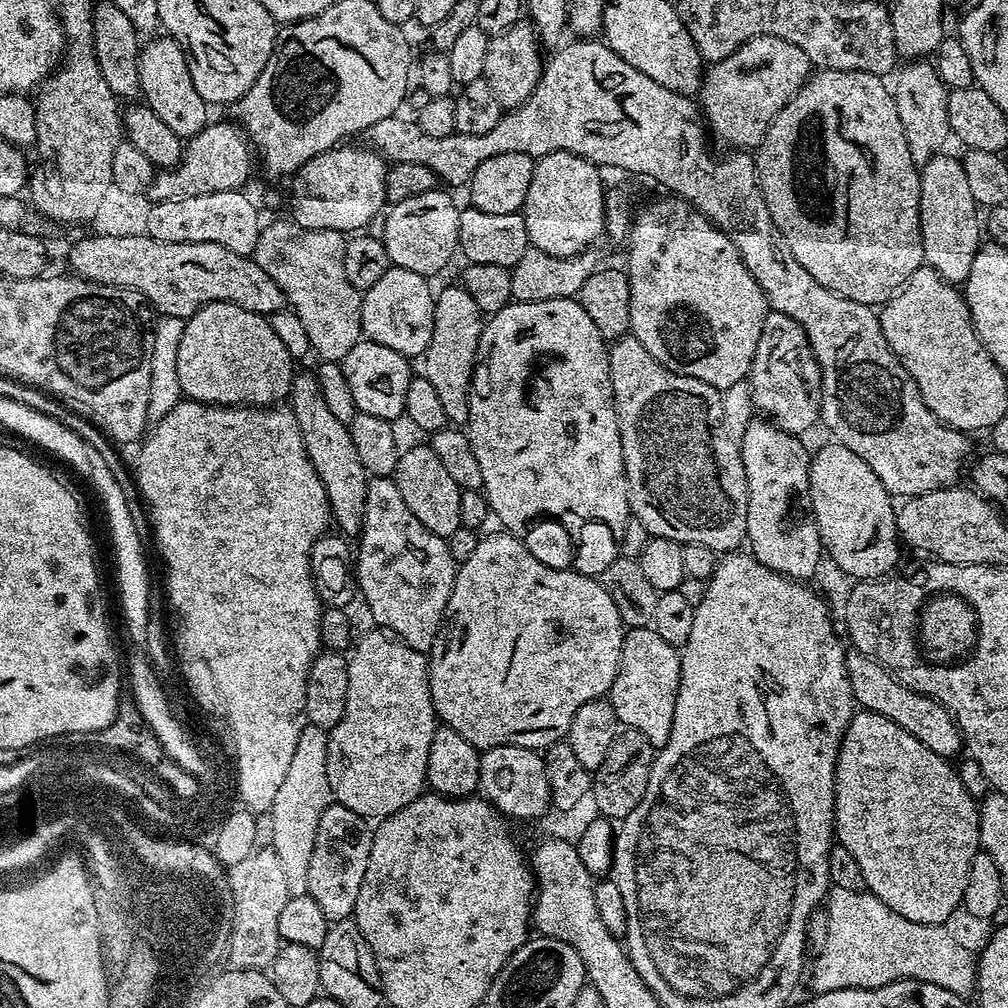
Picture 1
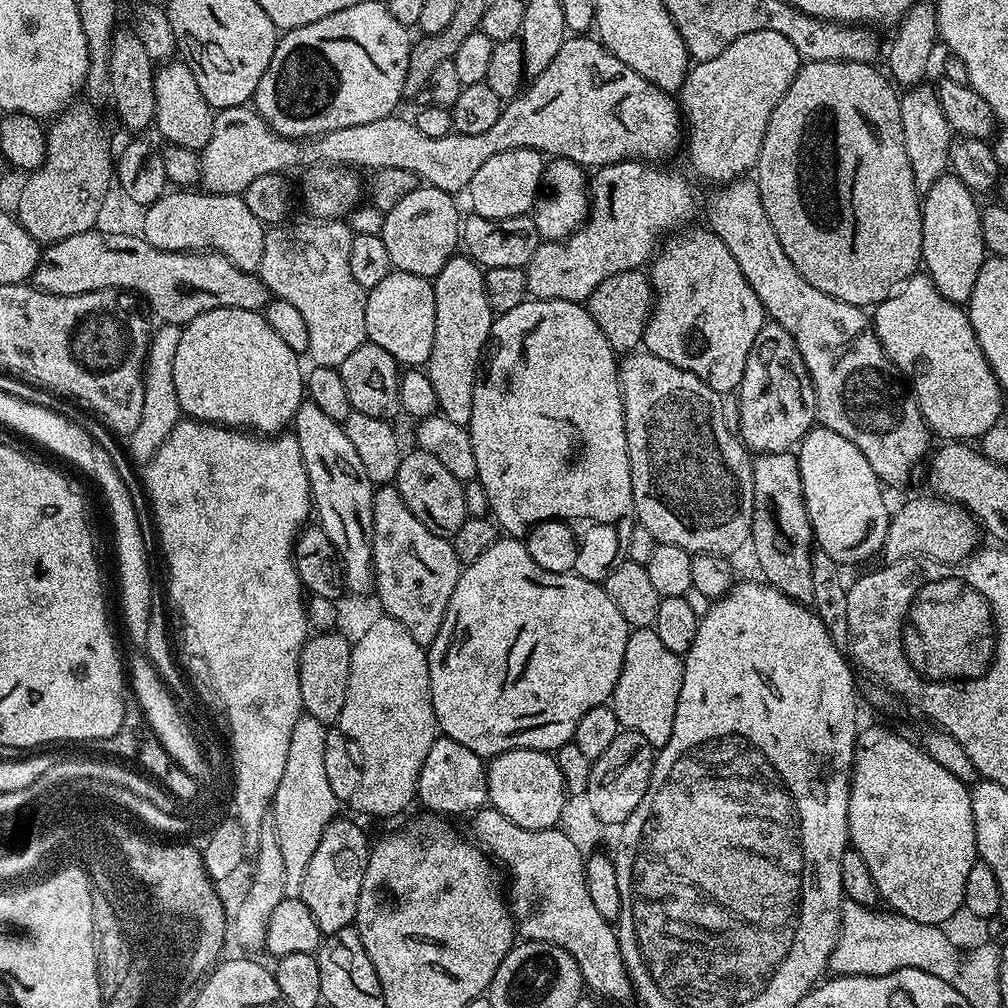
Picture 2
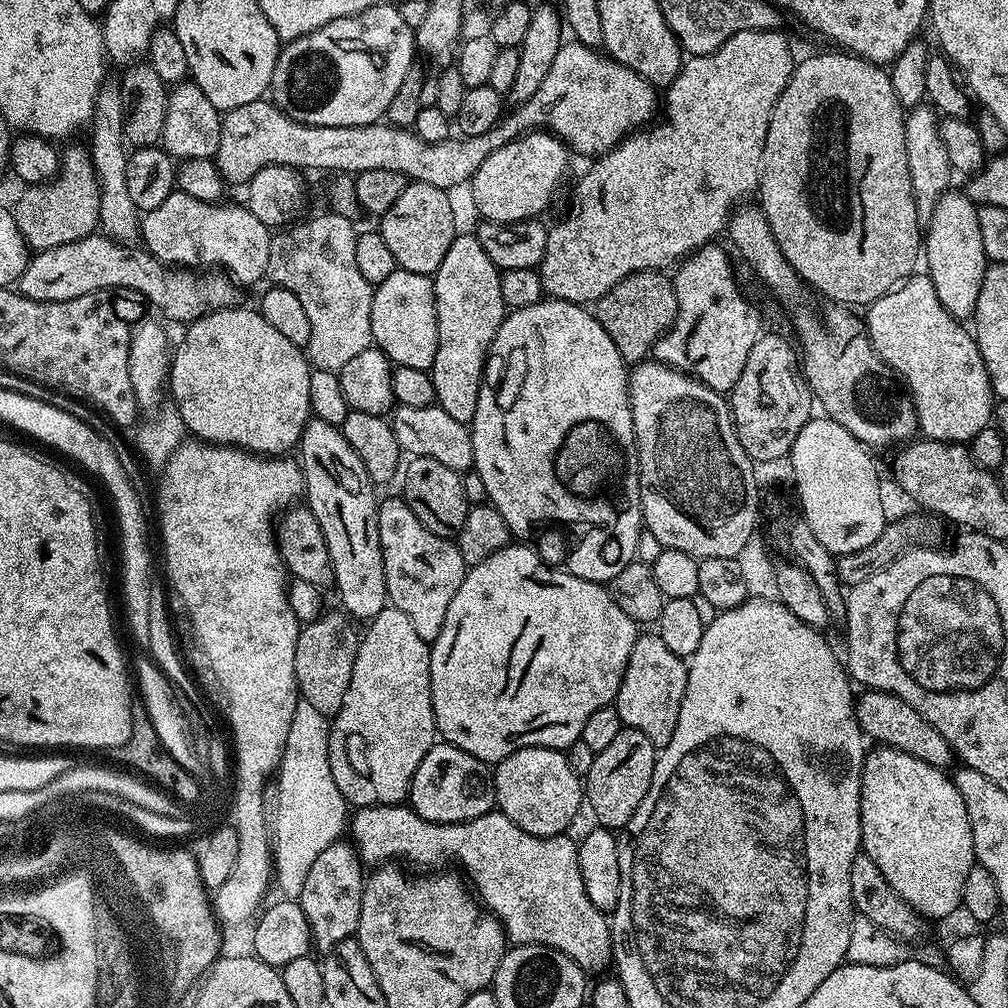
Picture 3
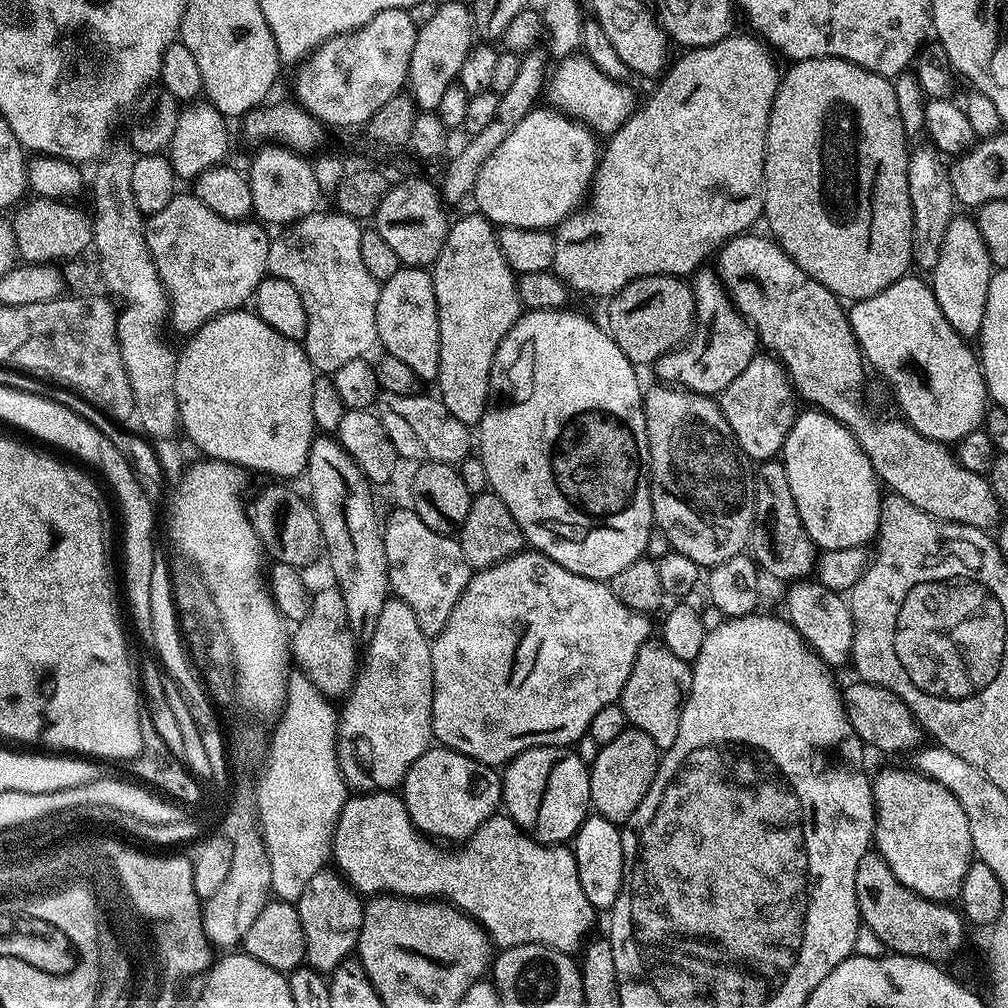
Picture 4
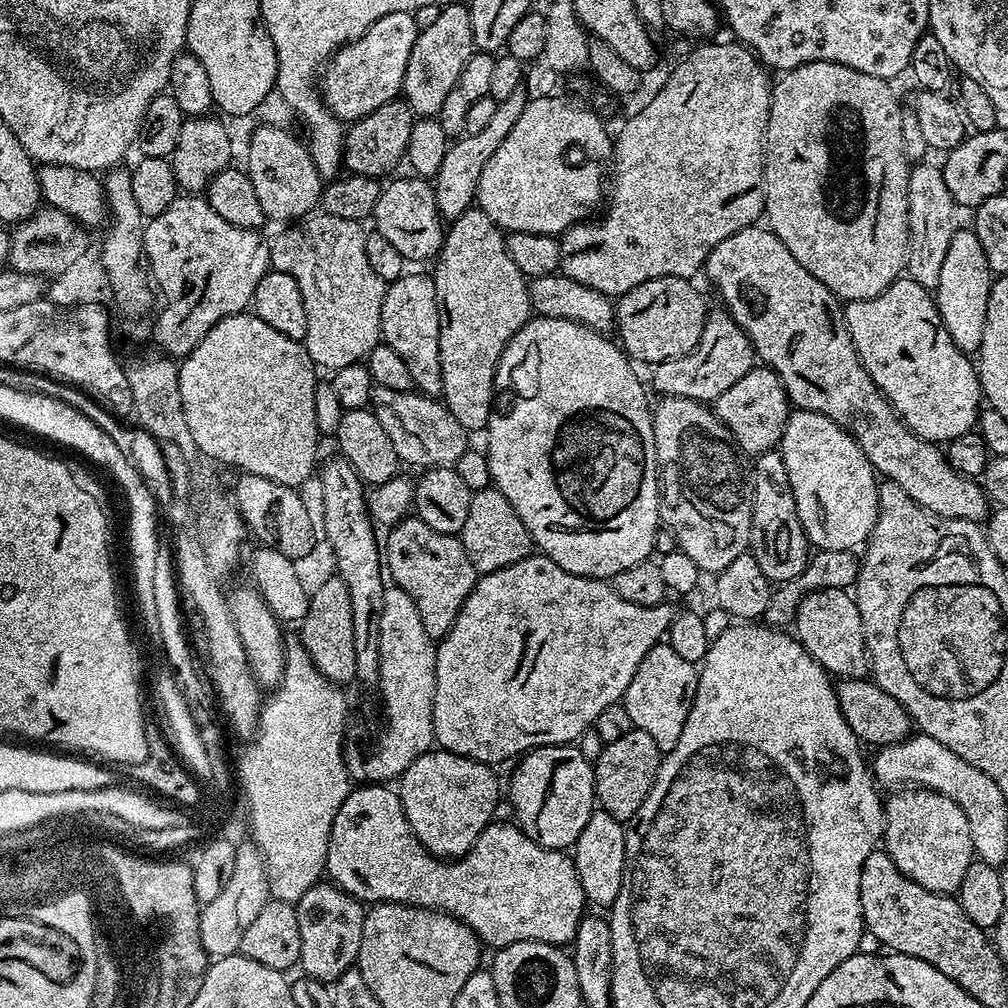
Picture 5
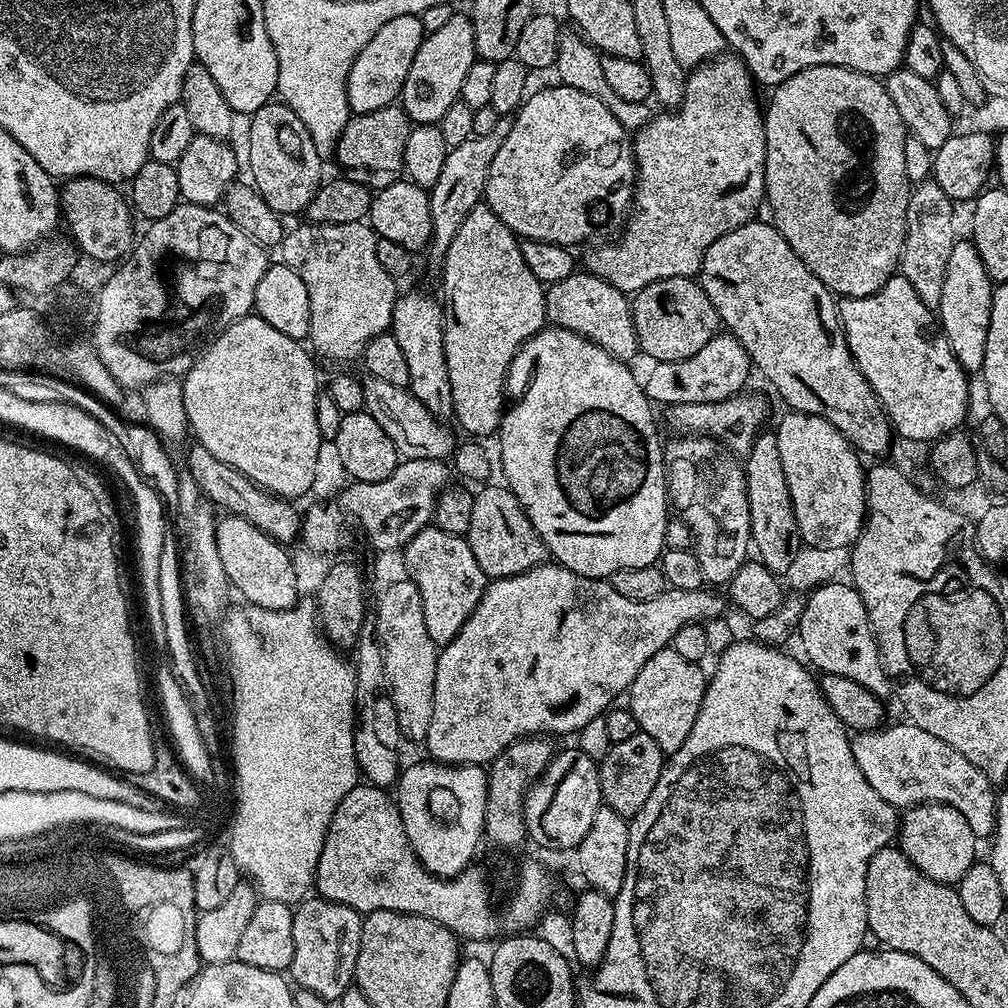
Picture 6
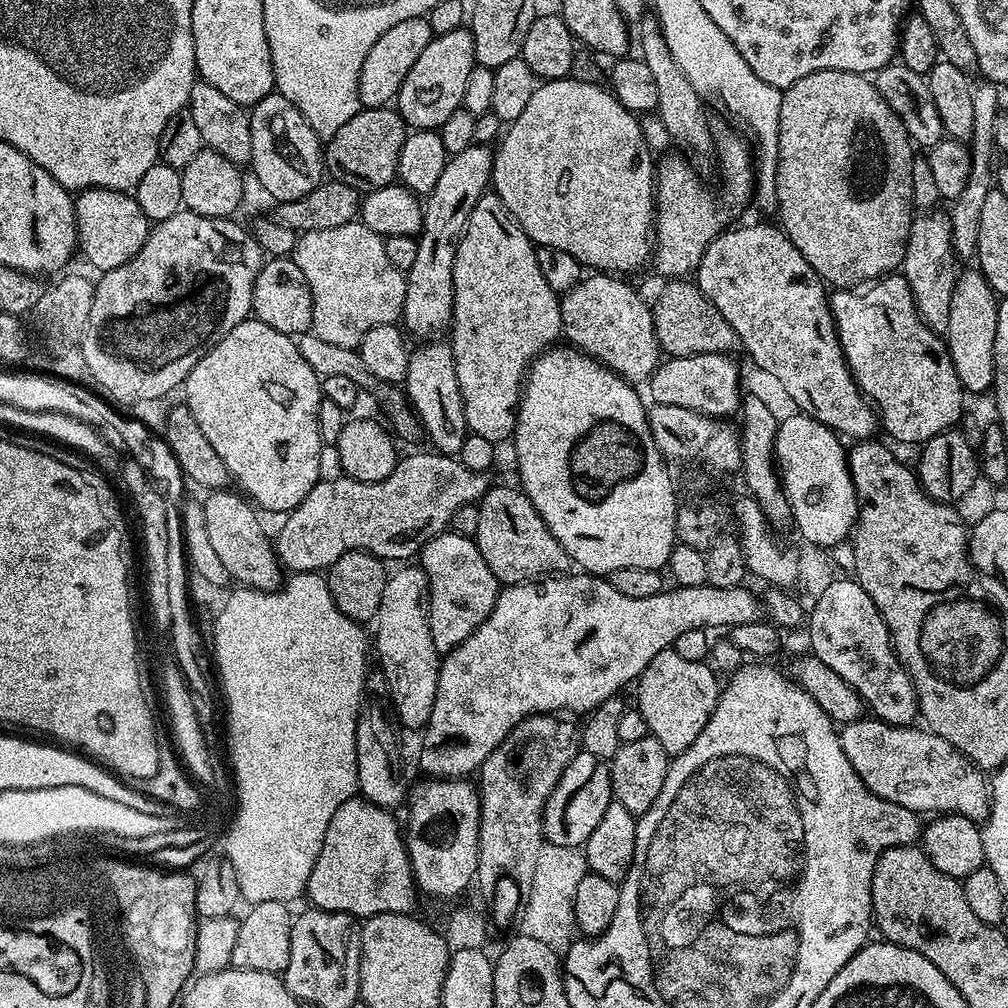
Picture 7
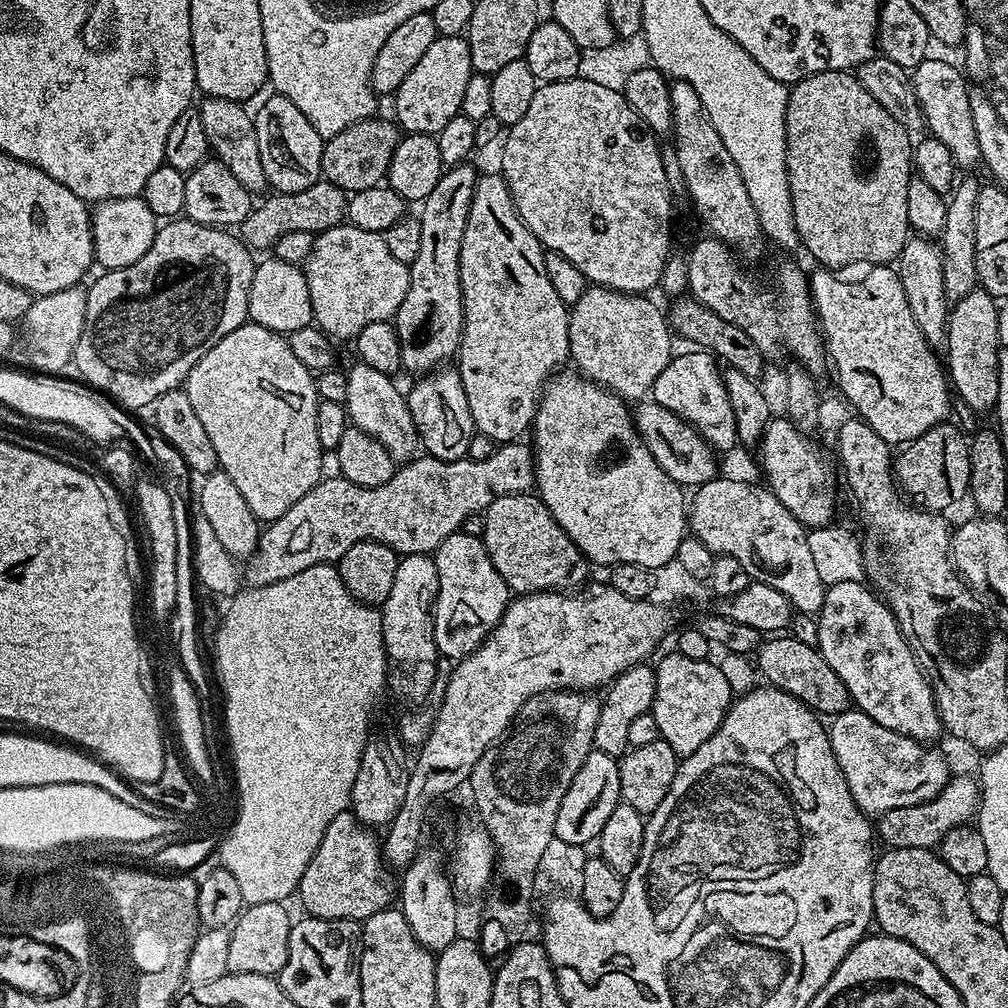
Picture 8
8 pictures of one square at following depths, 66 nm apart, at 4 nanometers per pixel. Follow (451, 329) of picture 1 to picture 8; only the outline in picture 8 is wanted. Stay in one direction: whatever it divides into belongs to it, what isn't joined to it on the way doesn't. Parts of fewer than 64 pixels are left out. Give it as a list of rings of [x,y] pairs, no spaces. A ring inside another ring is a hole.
[[[481,175],[477,179],[474,198],[470,202],[470,218],[466,218],[466,234],[462,234],[460,289],[464,303],[464,329],[460,339],[458,367],[477,433],[499,446],[519,441],[523,437],[520,435],[523,432],[525,435],[531,429],[544,385],[569,363],[570,308],[562,302],[562,298],[558,298],[546,274],[544,245],[521,222],[503,175],[495,175]]]

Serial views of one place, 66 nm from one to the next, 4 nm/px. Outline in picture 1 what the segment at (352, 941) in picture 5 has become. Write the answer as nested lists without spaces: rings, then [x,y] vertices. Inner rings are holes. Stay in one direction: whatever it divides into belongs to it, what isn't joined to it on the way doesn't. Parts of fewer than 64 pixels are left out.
[[[335,802],[322,810],[322,818],[318,818],[318,834],[314,834],[314,854],[310,854],[310,870],[308,871],[308,895],[322,906],[322,914],[326,914],[329,922],[347,920],[355,913],[358,902],[358,890],[362,890],[362,878],[366,878],[366,870],[370,862],[370,846],[373,829],[363,816],[354,814],[354,810],[346,810],[346,806]]]

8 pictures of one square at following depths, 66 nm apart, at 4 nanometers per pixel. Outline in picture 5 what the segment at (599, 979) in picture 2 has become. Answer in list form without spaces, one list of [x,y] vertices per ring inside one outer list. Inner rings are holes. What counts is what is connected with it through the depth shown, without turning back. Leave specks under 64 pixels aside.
[[[365,783],[349,791],[347,798],[334,814],[334,826],[328,839],[326,876],[355,900],[369,905],[391,902],[414,904],[422,908],[435,908],[447,912],[456,920],[468,924],[492,950],[510,946],[519,940],[537,940],[543,944],[571,945],[576,939],[580,919],[586,915],[586,901],[582,882],[578,882],[576,863],[567,851],[544,848],[534,842],[515,823],[487,824],[478,834],[474,846],[465,856],[441,858],[427,852],[412,832],[404,813],[399,791],[384,784]]]

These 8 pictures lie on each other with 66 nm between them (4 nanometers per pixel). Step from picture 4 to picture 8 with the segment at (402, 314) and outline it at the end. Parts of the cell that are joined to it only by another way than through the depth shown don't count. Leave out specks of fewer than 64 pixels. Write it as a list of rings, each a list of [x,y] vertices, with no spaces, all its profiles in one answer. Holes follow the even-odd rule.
[[[441,366],[417,380],[420,381],[412,389],[407,389],[406,399],[423,451],[439,460],[465,459],[470,450],[470,438],[478,433],[470,414],[470,402],[466,402],[466,390],[462,386],[459,367]]]

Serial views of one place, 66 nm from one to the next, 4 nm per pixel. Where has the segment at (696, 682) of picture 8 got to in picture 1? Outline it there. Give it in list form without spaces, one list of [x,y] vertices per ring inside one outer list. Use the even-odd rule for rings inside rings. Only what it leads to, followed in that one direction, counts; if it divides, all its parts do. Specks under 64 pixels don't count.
[[[629,628],[624,633],[620,669],[612,683],[610,699],[617,721],[624,728],[638,730],[653,750],[666,746],[674,726],[674,706],[680,689],[680,652],[658,638],[653,628]]]

